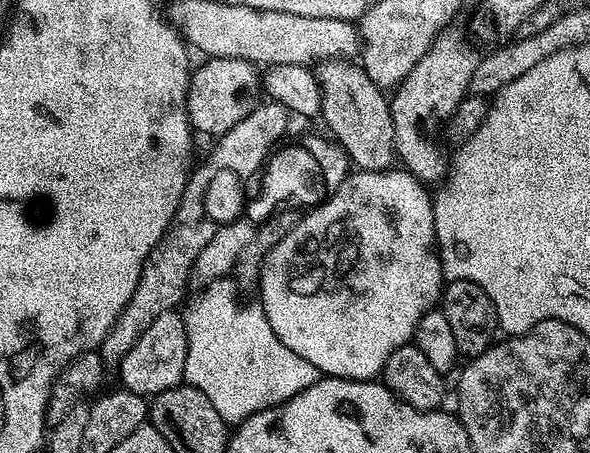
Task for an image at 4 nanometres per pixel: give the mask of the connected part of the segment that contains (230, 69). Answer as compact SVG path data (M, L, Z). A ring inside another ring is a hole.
M209 57L203 62L205 65L197 64L192 74L192 81L188 85L188 121L192 124L193 130L197 134L209 133L212 139L219 139L226 131L230 131L230 127L238 127L238 123L242 123L242 119L246 119L250 115L250 111L254 111L256 106L262 101L262 73L257 66L246 59L222 59L221 57Z

